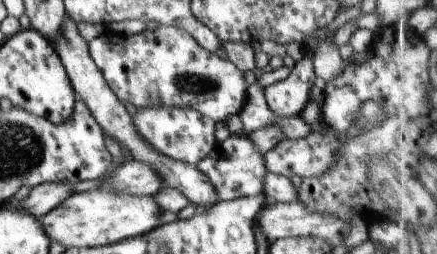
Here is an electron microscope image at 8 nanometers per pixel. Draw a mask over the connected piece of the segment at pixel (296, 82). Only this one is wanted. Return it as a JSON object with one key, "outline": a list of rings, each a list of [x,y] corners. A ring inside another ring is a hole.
{"outline":[[[311,54],[295,63],[290,75],[264,90],[268,107],[280,117],[301,116],[311,99],[312,86],[316,81]]]}

